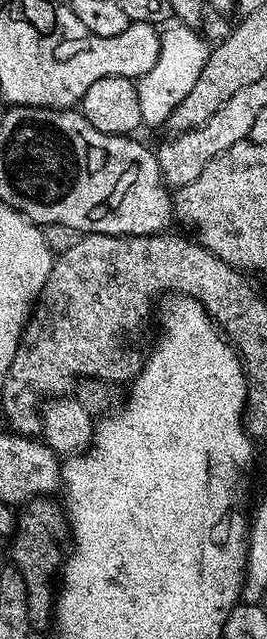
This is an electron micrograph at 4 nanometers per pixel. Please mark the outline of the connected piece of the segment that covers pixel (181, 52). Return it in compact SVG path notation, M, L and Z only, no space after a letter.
M177 22L161 32L161 50L155 66L151 66L151 70L147 70L147 74L136 81L142 125L164 125L175 106L179 106L179 102L183 102L183 98L191 94L195 82L199 82L199 74L207 62L211 48L201 41L197 31L196 27Z

